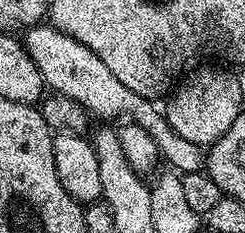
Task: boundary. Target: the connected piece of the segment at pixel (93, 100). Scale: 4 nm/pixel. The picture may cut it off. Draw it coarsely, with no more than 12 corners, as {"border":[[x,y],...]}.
{"border":[[45,23],[23,44],[50,90],[94,118],[140,125],[184,175],[204,170],[152,100]]}

